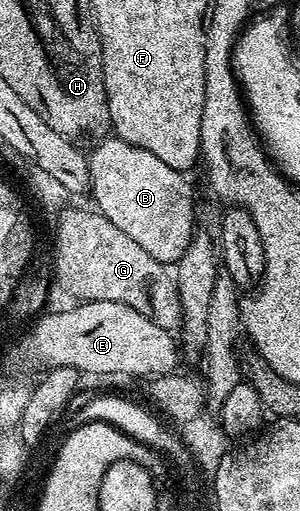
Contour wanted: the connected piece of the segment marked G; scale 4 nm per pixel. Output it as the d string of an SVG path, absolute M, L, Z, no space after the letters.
M68 208L59 210L60 218L56 221L55 284L64 287L77 302L126 303L126 307L134 307L134 311L146 315L158 327L179 330L182 307L169 266L138 247L99 211Z

